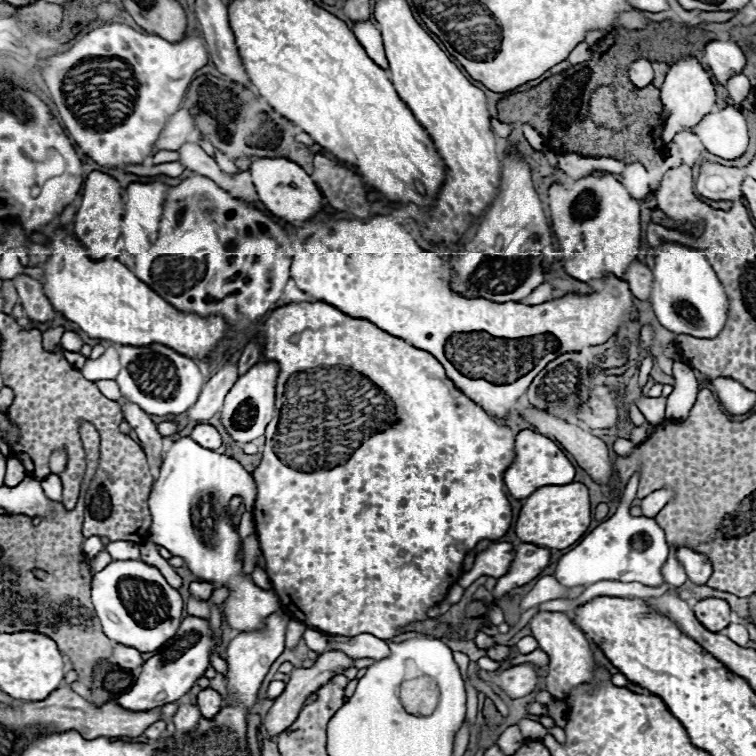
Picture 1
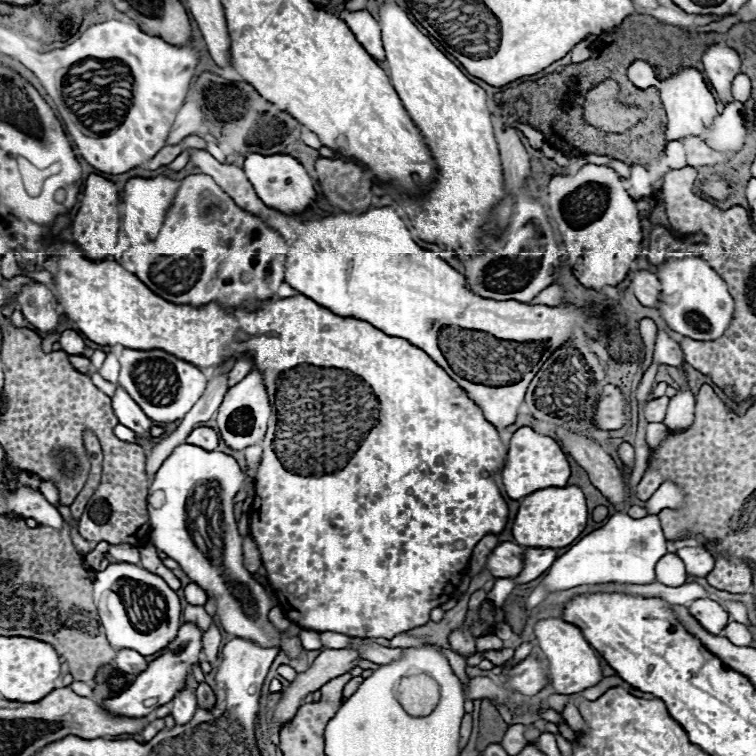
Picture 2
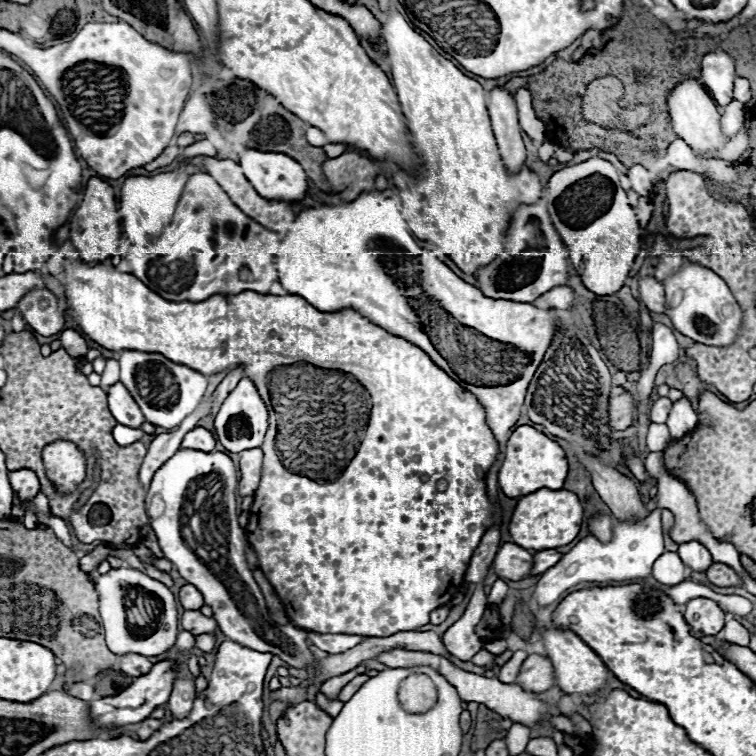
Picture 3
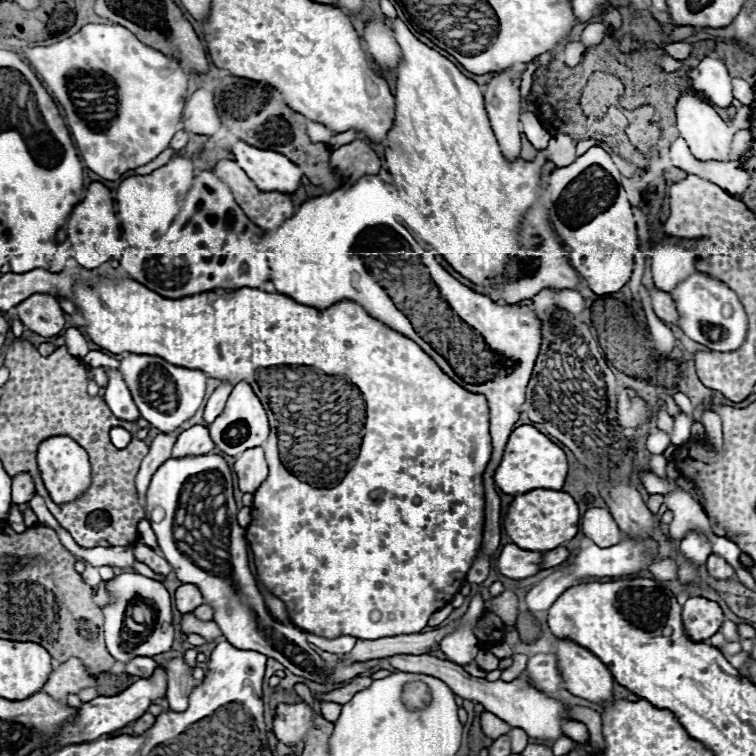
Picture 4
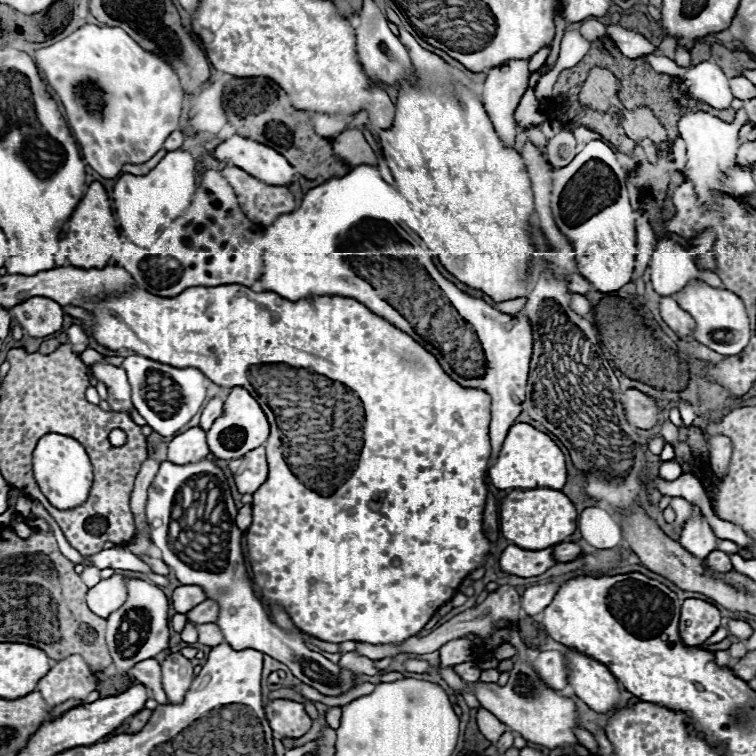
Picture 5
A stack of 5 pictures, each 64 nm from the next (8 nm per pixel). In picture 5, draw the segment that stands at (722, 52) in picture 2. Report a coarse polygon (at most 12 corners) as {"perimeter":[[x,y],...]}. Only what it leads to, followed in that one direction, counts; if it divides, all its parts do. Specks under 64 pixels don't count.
{"perimeter":[[706,60],[688,68],[680,90],[718,110],[734,96],[726,74]]}

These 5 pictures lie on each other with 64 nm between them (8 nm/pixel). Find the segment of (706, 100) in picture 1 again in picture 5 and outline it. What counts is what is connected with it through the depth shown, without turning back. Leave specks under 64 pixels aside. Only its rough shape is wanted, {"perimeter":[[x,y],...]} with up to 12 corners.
{"perimeter":[[698,108],[678,130],[700,200],[736,166],[738,130]]}

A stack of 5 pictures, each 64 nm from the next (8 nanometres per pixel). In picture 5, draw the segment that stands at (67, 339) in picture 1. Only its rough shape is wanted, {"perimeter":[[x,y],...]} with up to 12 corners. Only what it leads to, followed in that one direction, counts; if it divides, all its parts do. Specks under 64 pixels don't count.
{"perimeter":[[74,324],[66,330],[68,344],[76,354],[88,348],[88,334]]}

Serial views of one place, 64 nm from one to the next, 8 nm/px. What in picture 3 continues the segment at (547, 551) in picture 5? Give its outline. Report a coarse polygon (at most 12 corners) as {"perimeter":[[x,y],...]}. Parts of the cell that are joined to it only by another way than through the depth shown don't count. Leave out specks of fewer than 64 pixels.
{"perimeter":[[506,542],[492,568],[500,578],[522,580],[532,552]]}

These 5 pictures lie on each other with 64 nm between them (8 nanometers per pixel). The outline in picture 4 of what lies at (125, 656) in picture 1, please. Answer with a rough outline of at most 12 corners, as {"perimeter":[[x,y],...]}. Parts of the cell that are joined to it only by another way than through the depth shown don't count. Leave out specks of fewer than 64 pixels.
{"perimeter":[[136,656],[124,664],[126,674],[148,678],[156,670],[152,658]]}

